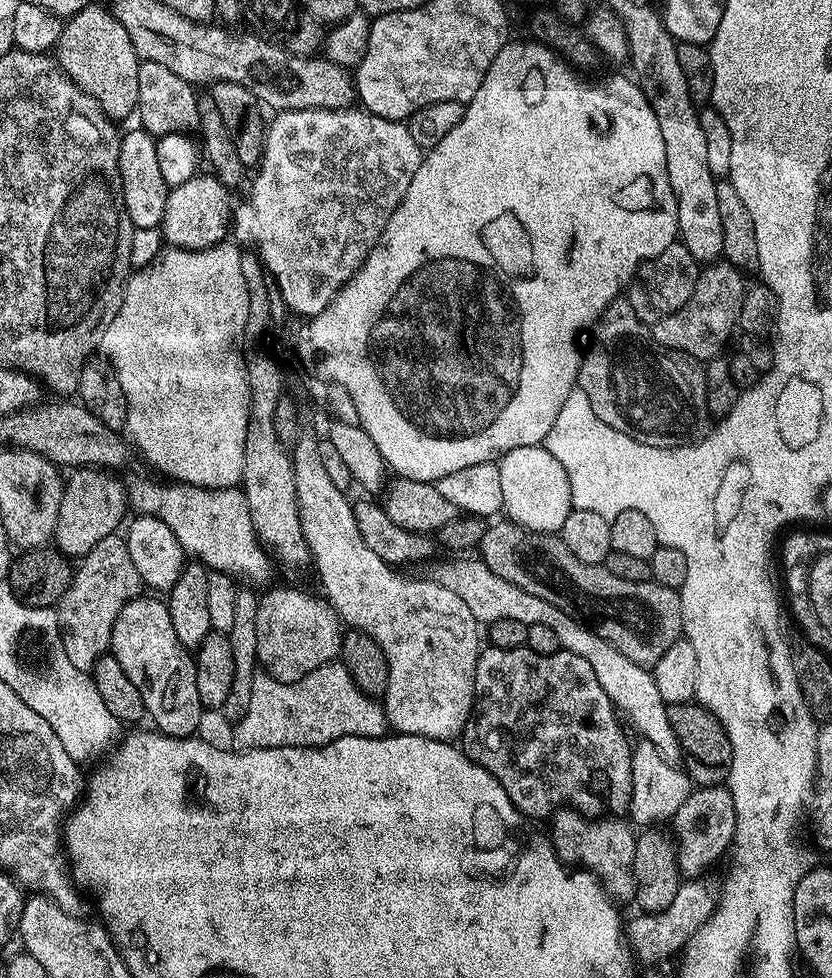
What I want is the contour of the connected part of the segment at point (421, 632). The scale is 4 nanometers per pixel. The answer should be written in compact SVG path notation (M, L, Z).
M297 443L291 449L298 508L302 534L308 542L311 563L316 563L316 572L320 575L320 584L324 587L323 595L327 603L332 605L348 628L370 634L370 638L374 638L374 642L382 646L382 654L386 654L386 662L390 666L390 678L382 697L389 725L405 736L455 741L463 733L474 712L474 674L482 651L482 632L474 614L470 614L470 606L466 606L466 602L462 602L462 598L458 598L456 591L449 588L447 583L411 580L400 573L403 571L382 562L382 558L378 558L378 554L374 554L374 550L366 546L358 530L358 522L352 509L353 501L347 500L349 497L346 493L338 490L338 486L334 486L334 482L326 478L326 470L322 466L316 444L304 443Z

